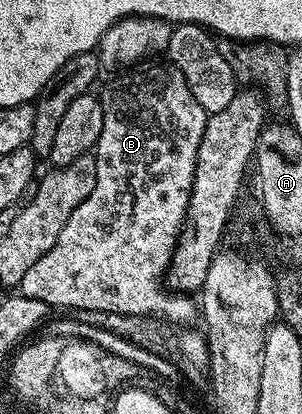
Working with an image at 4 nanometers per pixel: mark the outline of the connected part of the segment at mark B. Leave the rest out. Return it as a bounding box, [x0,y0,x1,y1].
[19,61,207,325]

